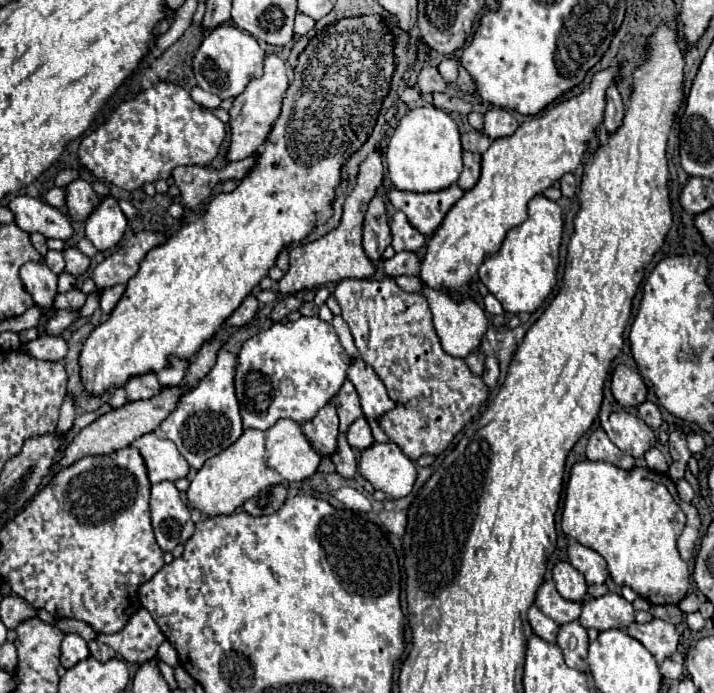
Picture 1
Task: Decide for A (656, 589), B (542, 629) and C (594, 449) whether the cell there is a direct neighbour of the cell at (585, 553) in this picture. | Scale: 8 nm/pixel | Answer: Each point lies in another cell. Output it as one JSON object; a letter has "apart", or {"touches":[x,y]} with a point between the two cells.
{"A":{"touches":[595,551]},"B":"apart","C":"apart"}

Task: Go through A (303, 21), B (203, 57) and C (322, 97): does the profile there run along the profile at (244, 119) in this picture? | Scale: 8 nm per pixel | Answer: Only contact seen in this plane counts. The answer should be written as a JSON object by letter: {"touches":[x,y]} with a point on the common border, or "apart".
{"A":"apart","B":{"touches":[254,77]},"C":{"touches":[279,112]}}

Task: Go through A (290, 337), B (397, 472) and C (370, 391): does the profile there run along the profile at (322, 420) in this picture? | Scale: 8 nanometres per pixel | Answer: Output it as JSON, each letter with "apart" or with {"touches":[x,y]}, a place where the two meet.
{"A":{"touches":[317,412]},"B":"apart","C":"apart"}

